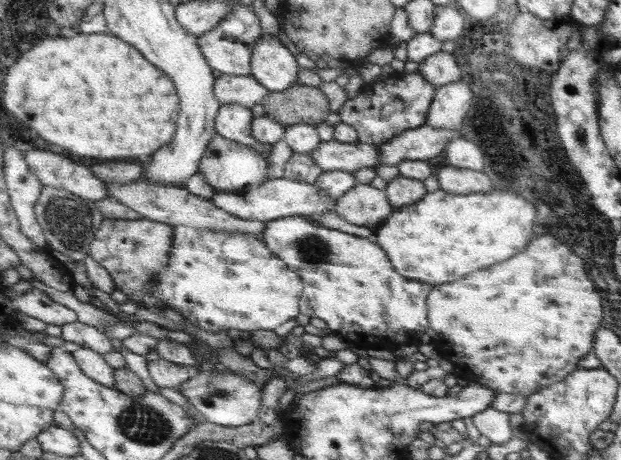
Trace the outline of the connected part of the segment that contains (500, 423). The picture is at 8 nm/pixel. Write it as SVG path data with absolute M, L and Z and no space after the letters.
M486 408L482 412L476 412L472 416L474 428L480 432L480 436L488 438L492 444L504 444L510 436L510 422L506 412L498 412L494 408Z

